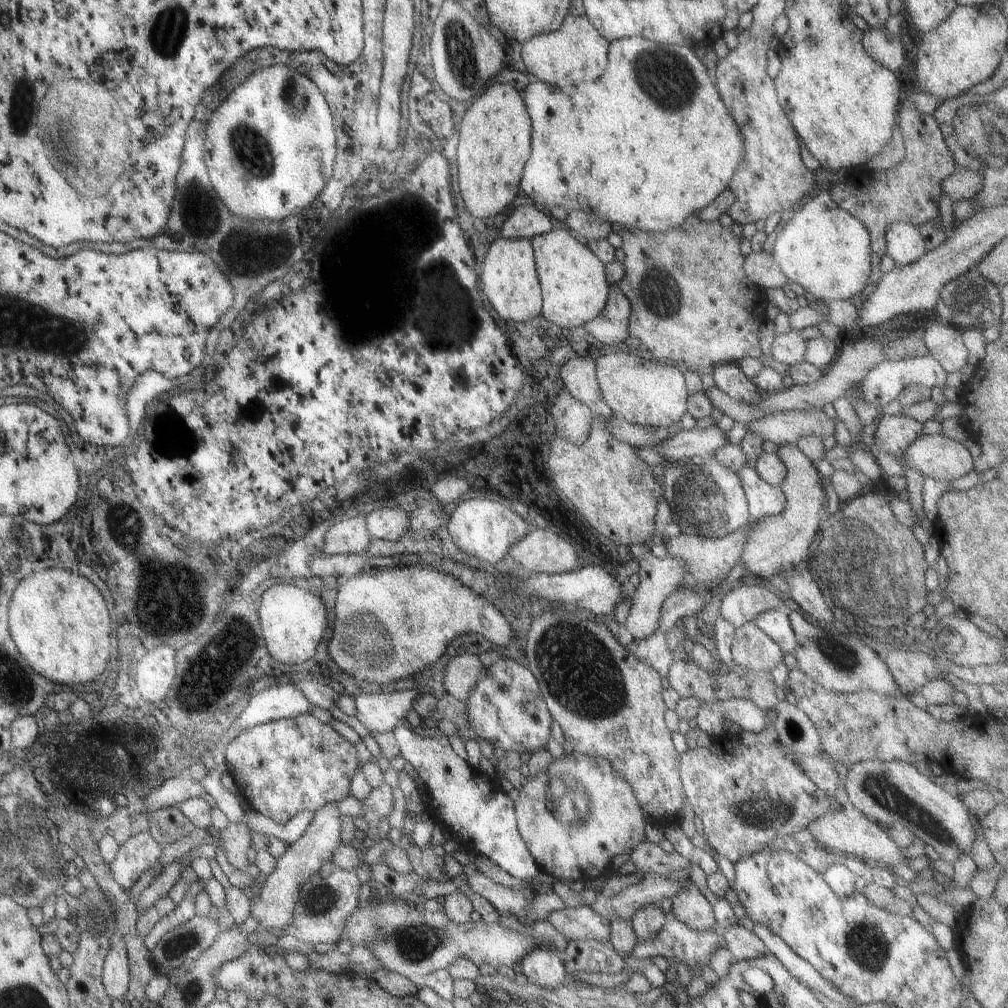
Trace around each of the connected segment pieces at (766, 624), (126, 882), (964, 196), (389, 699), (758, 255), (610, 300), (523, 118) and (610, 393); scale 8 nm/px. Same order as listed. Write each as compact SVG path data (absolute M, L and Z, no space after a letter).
M779 608L765 610L752 620L765 636L777 644L782 653L791 653L796 643L787 616L788 611Z
M137 832L118 846L115 858L108 864L115 884L128 891L139 877L159 860L163 847L148 832Z
M955 167L955 170L941 181L939 188L940 192L955 203L971 199L979 192L979 186L981 186L979 172L967 170L967 167Z
M405 689L402 691L395 691L391 693L379 692L379 694L355 694L355 696L350 696L353 700L353 716L357 722L361 724L368 730L368 732L391 732L395 726L399 723L403 723L405 716L409 709L411 709L411 704L415 702L415 698L419 696L419 692L415 690Z
M750 252L741 262L741 272L745 278L764 289L782 287L787 283L771 255L761 252Z
M610 284L605 306L599 314L583 325L583 330L602 344L614 346L628 336L627 319L630 302L618 284Z
M491 83L489 88L476 96L471 106L465 110L459 124L459 142L457 142L457 186L465 202L465 210L475 218L495 216L514 199L519 185L523 166L530 155L530 124L521 93L508 83Z
M616 350L596 358L594 366L601 396L612 416L639 426L675 428L686 412L684 375L670 362L645 360Z

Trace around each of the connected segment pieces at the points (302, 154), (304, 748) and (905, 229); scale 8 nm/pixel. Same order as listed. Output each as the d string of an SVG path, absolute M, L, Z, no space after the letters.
M275 64L253 72L217 104L205 126L205 168L215 196L237 218L277 222L311 204L331 176L335 134L320 92L295 68Z
M310 714L293 718L280 718L257 724L239 732L225 746L226 770L232 775L238 793L249 806L277 824L285 824L298 812L315 811L327 802L335 802L348 796L348 782L359 768L355 746L341 737L329 724L322 723Z
M893 222L885 228L886 255L897 266L913 264L926 251L917 227L905 222Z

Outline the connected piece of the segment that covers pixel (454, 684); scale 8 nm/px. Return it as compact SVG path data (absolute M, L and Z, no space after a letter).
M467 652L453 656L443 670L444 692L463 702L477 684L483 667L477 656L471 656Z

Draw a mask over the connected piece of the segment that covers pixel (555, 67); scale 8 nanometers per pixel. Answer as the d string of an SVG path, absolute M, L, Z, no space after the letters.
M568 14L556 30L536 35L520 44L520 56L530 79L553 86L585 80L593 82L605 72L605 52L607 40L601 38L585 15Z

